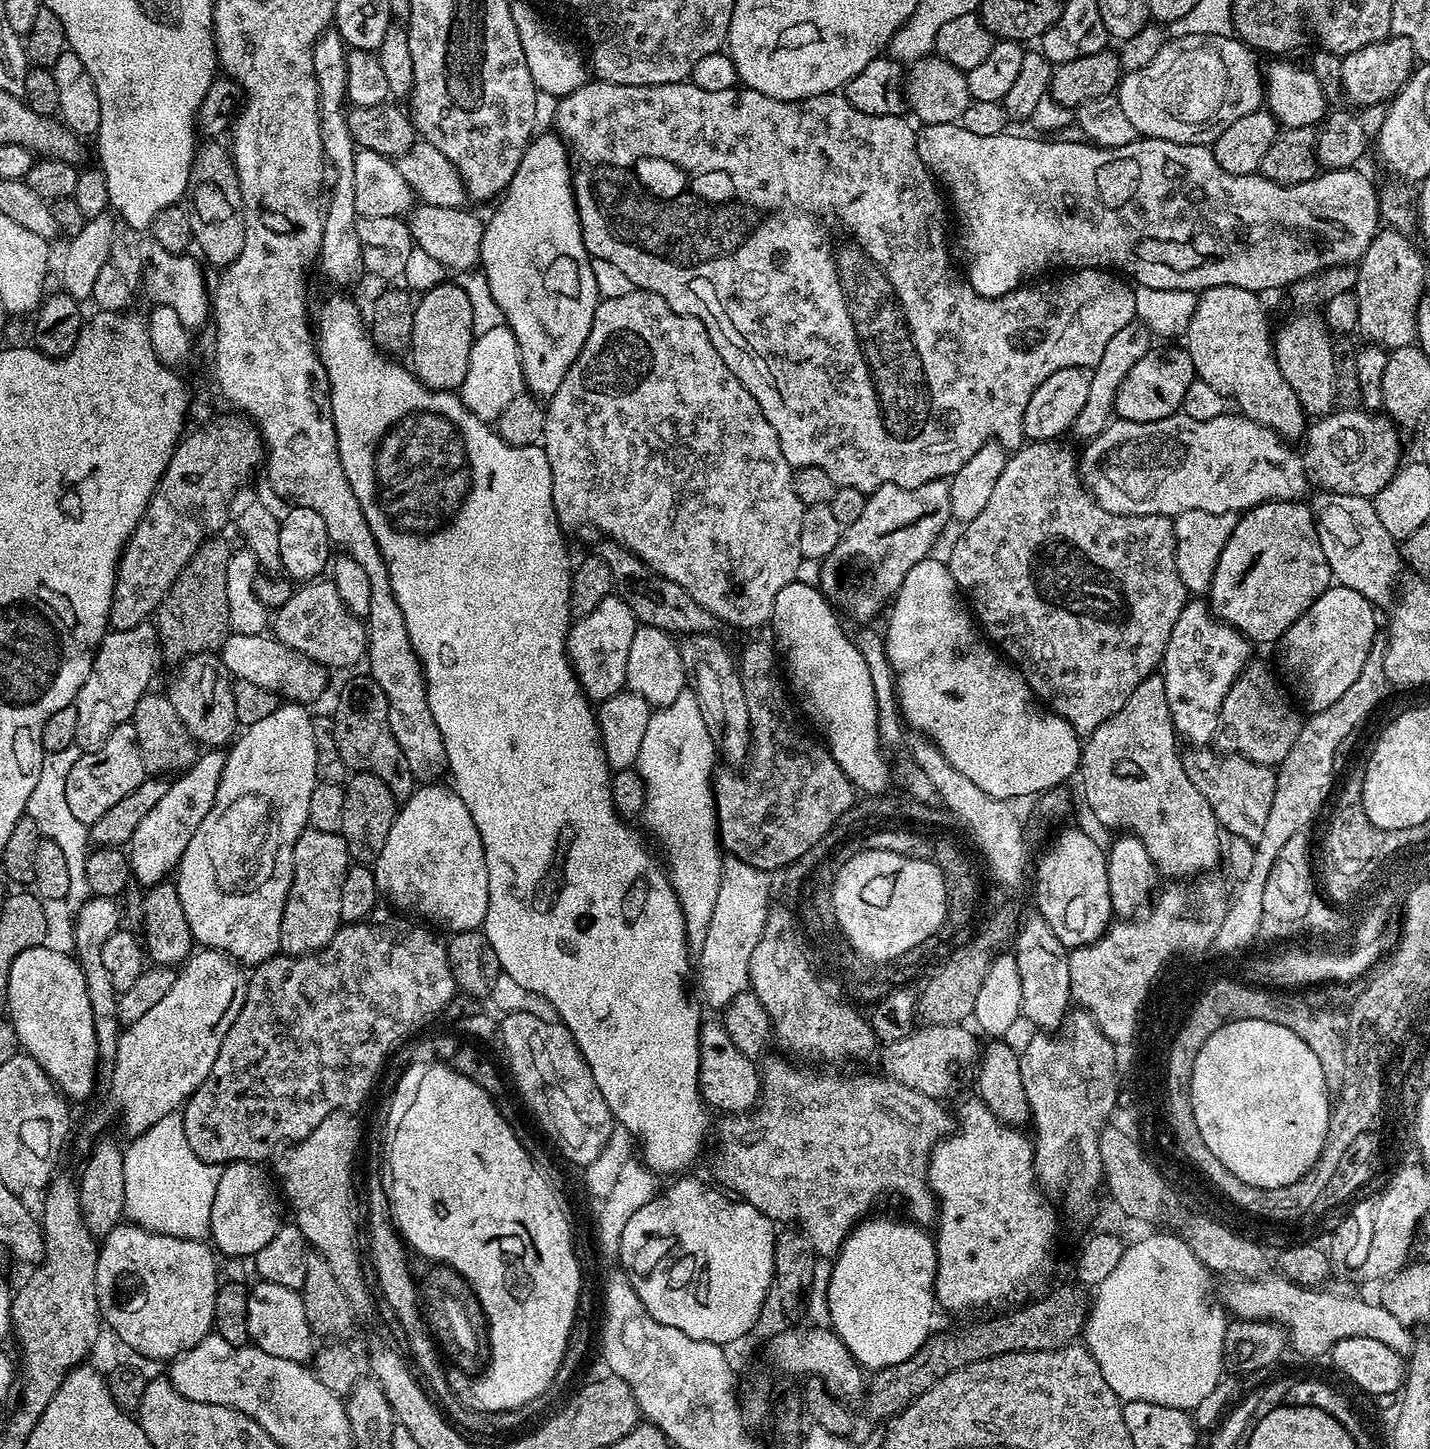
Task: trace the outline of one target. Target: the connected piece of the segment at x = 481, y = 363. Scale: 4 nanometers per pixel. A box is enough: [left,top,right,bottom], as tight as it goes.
[458,327,524,422]

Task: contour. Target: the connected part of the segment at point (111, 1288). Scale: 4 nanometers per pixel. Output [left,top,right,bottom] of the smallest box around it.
[96,1222,218,1362]

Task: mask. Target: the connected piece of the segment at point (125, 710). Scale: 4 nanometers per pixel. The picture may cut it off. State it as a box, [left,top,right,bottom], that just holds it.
[74,622,160,752]

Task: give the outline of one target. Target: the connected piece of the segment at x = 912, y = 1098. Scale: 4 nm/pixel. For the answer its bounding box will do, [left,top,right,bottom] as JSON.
[712,1056,954,1258]

